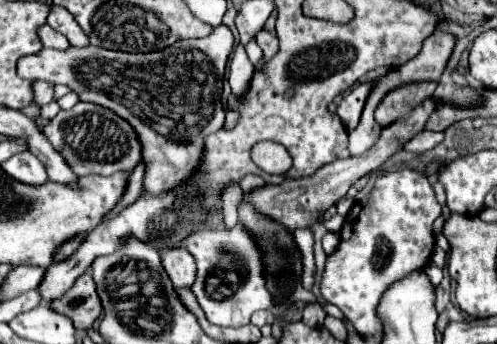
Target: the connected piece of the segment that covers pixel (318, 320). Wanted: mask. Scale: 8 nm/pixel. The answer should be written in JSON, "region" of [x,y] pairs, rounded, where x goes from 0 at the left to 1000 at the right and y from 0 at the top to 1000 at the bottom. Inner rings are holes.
{"region":[[[622,881],[610,904],[608,933],[624,951],[644,951],[654,922],[656,910],[642,881]]]}

